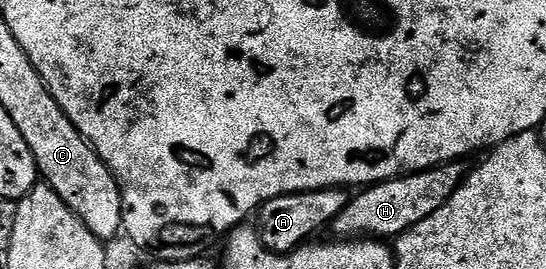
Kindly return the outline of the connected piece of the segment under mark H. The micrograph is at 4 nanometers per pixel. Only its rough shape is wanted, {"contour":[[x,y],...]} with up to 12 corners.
{"contour":[[458,161],[368,185],[339,239],[394,239],[457,191]]}

